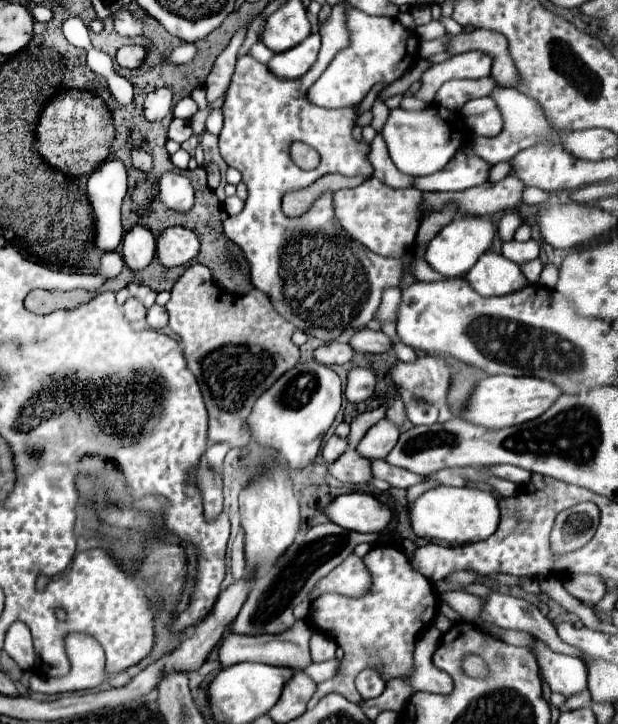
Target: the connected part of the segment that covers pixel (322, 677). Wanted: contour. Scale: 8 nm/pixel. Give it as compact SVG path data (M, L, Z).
M331 659L325 663L313 663L307 667L307 673L311 675L311 679L315 679L315 683L323 683L339 673L339 665L341 665L339 659Z

